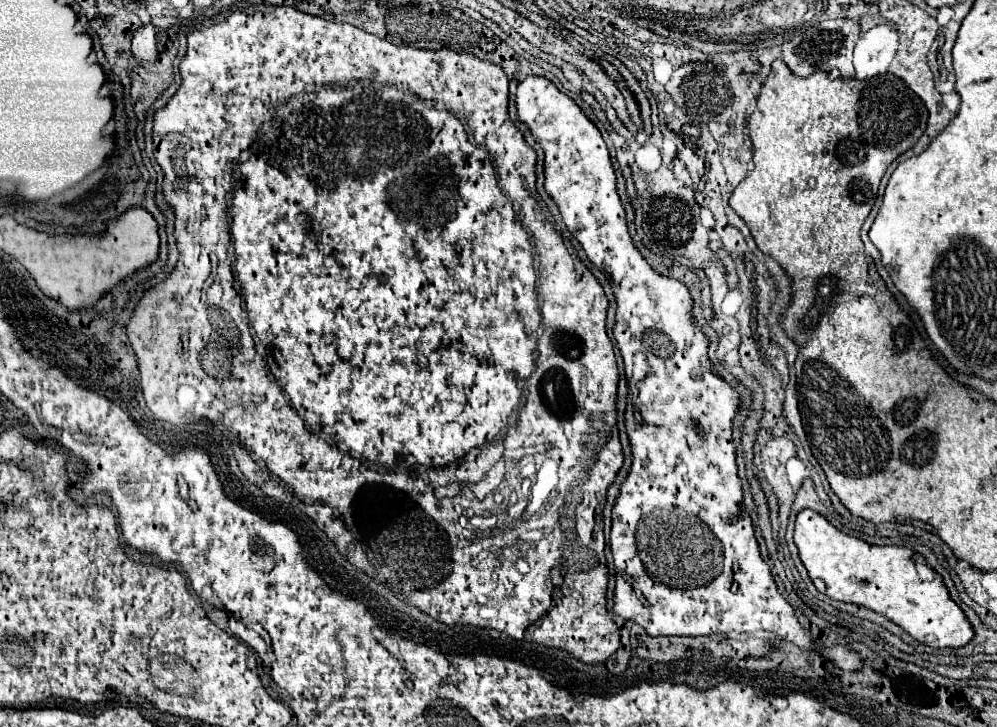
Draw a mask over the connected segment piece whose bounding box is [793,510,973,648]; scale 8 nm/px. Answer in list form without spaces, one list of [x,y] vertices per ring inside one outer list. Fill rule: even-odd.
[[[801,510],[797,514],[793,538],[815,588],[831,600],[865,606],[883,614],[925,646],[961,648],[973,638],[971,624],[963,610],[949,598],[941,578],[933,578],[931,582],[919,580],[909,548],[869,546],[859,538],[839,532],[815,510]]]

